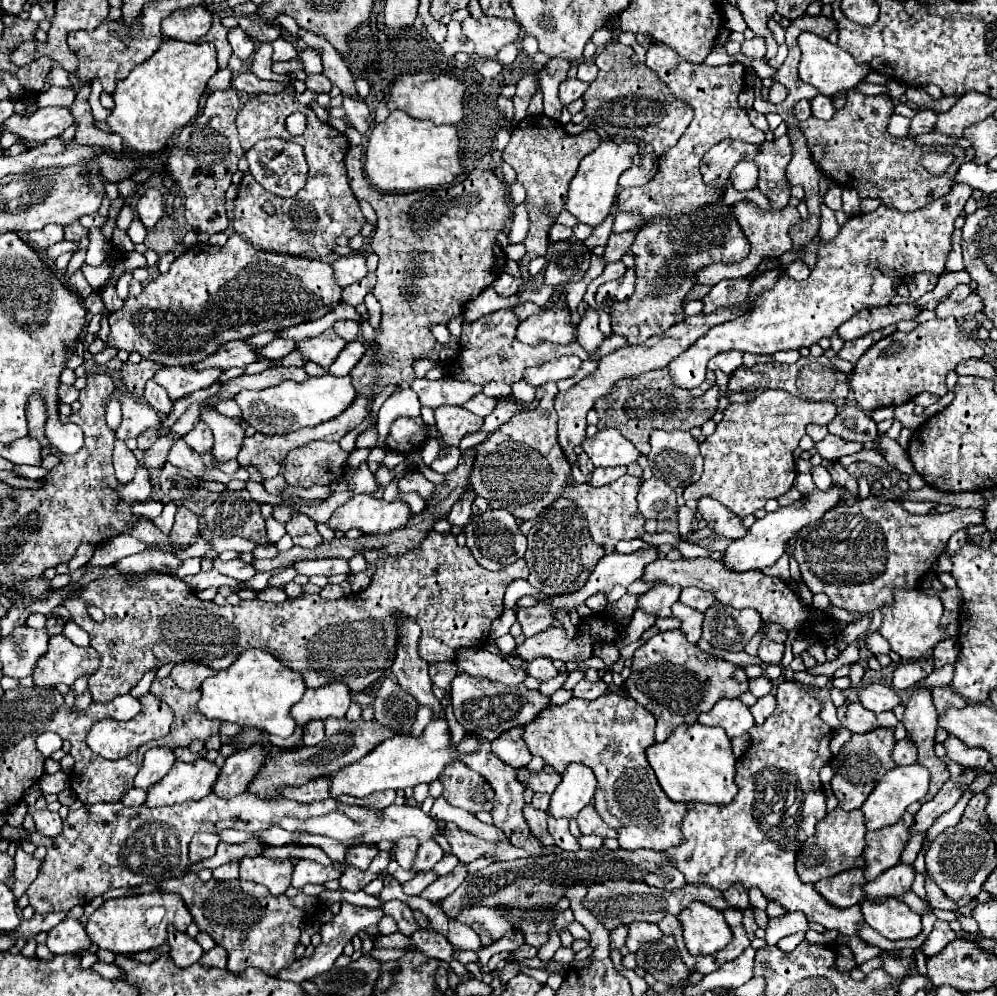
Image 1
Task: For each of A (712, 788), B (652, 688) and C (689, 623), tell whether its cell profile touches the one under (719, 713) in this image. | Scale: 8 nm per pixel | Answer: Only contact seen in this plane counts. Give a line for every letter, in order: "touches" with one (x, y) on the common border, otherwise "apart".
A: touches (715, 726)
B: touches (715, 703)
C: apart

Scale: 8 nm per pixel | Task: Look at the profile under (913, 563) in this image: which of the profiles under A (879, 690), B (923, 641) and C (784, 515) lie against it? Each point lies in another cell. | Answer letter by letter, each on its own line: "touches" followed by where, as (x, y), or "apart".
A: apart
B: touches (892, 595)
C: touches (818, 521)

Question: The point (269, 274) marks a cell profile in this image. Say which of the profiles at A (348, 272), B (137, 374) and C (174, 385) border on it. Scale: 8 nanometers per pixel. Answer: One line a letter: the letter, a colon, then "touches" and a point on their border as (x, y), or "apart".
A: touches (333, 276)
B: touches (153, 361)
C: touches (178, 366)

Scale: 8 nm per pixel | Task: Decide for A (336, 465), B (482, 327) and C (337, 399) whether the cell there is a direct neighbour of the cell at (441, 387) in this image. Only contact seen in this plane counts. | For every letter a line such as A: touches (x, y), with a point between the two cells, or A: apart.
A: apart
B: touches (454, 379)
C: apart

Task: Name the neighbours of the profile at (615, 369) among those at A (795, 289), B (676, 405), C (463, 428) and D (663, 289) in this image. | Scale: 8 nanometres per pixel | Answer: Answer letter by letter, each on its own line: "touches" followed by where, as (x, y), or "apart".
A: touches (730, 320)
B: touches (625, 377)
C: apart
D: touches (657, 334)

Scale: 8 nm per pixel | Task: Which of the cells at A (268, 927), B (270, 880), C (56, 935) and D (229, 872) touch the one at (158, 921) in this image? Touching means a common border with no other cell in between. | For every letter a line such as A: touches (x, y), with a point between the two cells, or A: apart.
A: touches (181, 901)
B: apart
C: touches (88, 934)
D: apart

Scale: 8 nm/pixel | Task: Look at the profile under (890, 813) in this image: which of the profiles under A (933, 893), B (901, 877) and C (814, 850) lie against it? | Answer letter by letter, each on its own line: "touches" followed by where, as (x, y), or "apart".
A: apart
B: apart
C: touches (863, 819)

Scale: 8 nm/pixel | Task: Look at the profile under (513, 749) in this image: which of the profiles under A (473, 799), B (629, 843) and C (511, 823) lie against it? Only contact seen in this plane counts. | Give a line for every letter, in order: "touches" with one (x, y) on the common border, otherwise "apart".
A: apart
B: touches (525, 743)
C: touches (500, 758)

